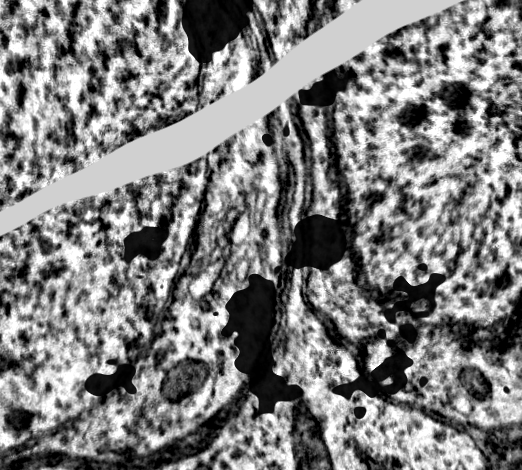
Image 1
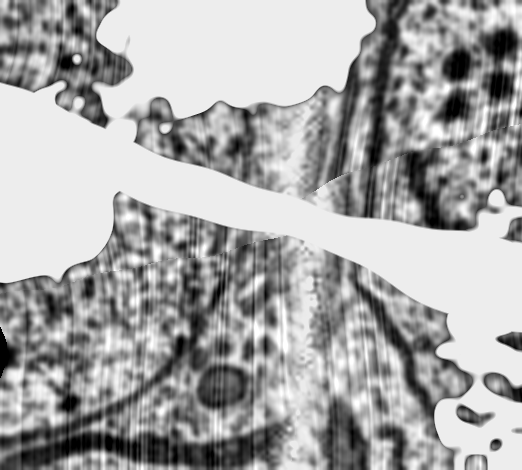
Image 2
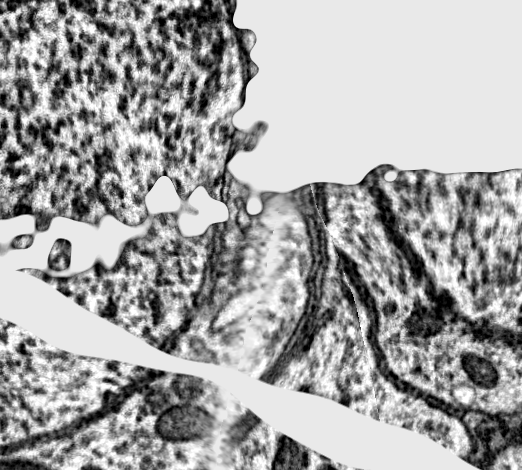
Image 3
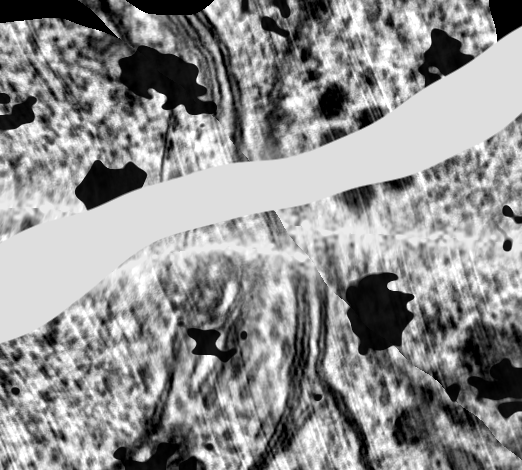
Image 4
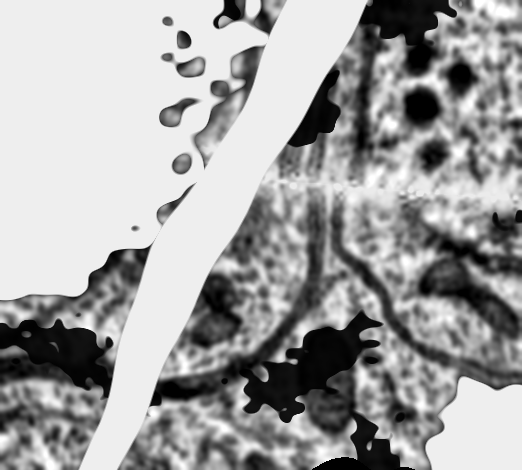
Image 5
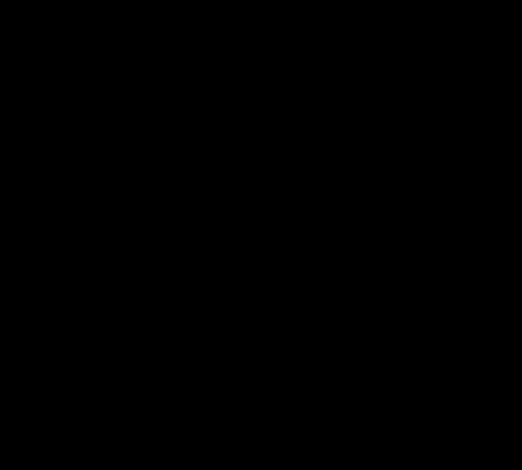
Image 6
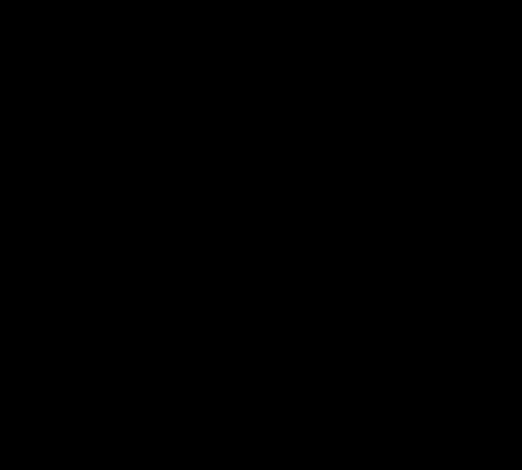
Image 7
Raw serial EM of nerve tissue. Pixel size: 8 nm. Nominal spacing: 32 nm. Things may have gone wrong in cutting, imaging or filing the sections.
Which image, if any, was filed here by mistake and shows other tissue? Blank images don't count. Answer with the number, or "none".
none

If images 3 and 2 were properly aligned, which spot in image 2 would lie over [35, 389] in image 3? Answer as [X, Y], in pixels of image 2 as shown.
[101, 363]

